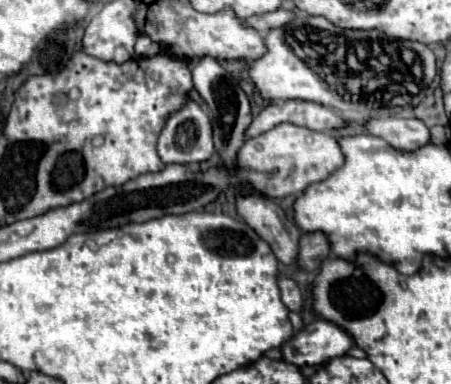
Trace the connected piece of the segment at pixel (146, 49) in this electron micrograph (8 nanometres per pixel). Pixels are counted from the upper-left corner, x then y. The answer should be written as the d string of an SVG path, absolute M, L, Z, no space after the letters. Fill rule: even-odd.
M138 36L138 42L136 42L136 56L140 56L140 58L152 58L152 56L156 56L156 54L160 54L162 52L162 46L158 44L158 42L154 42L152 38L148 38L148 36Z

